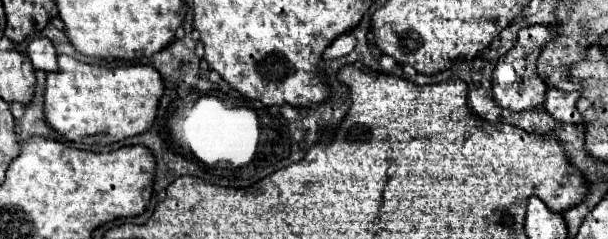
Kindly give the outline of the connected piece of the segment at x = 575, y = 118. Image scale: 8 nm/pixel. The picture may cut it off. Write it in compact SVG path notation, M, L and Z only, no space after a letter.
M548 89L544 109L546 109L554 119L558 119L558 121L568 121L568 123L582 125L582 123L584 123L584 117L582 117L582 115L578 113L578 109L576 109L578 97L580 97L578 91L566 93L566 91L560 91L560 89Z

